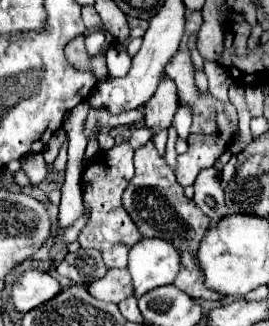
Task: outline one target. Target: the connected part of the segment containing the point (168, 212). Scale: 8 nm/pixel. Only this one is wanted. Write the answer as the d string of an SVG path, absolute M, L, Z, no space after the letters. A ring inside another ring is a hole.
M146 143L144 147L134 151L134 167L136 173L126 187L122 201L138 229L144 237L160 237L170 241L176 249L182 253L182 271L178 273L174 285L182 291L186 291L194 299L206 299L206 301L222 301L224 297L216 291L210 291L202 279L202 267L198 267L198 247L200 241L210 227L210 219L196 207L192 199L184 195L182 185L176 181L176 175L166 165L166 161L158 155L154 143Z

